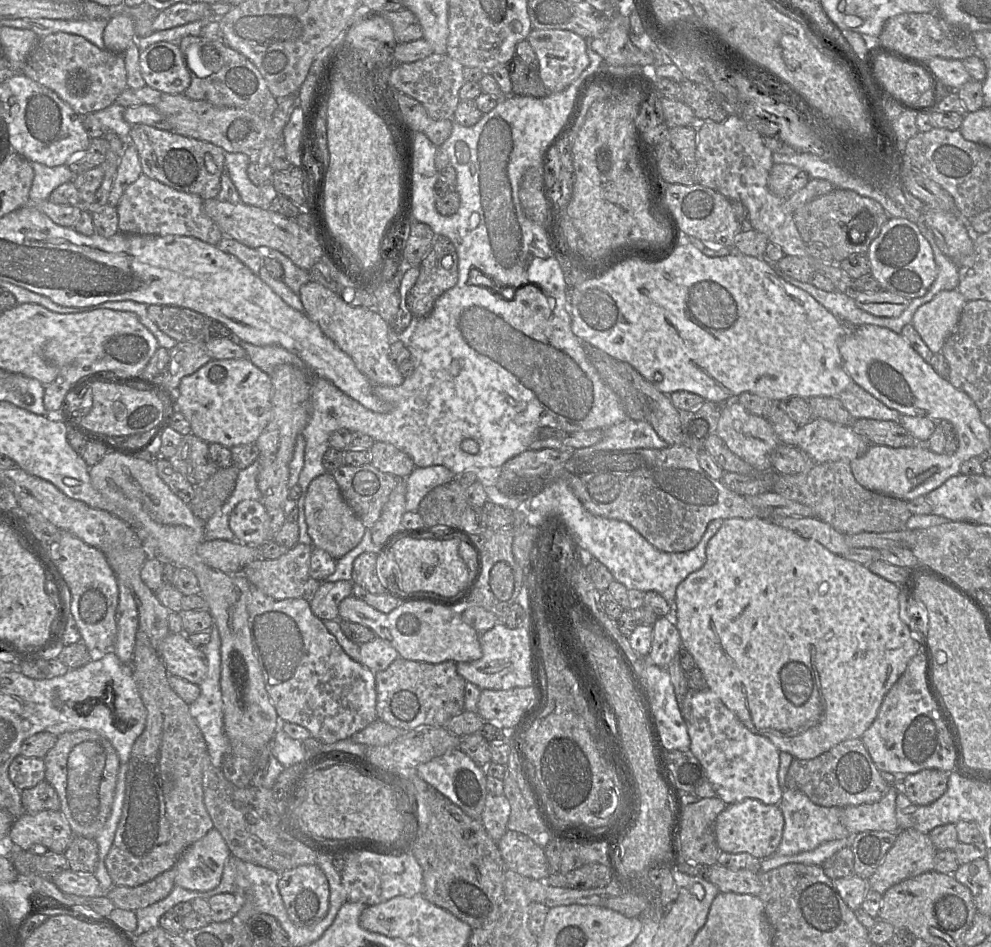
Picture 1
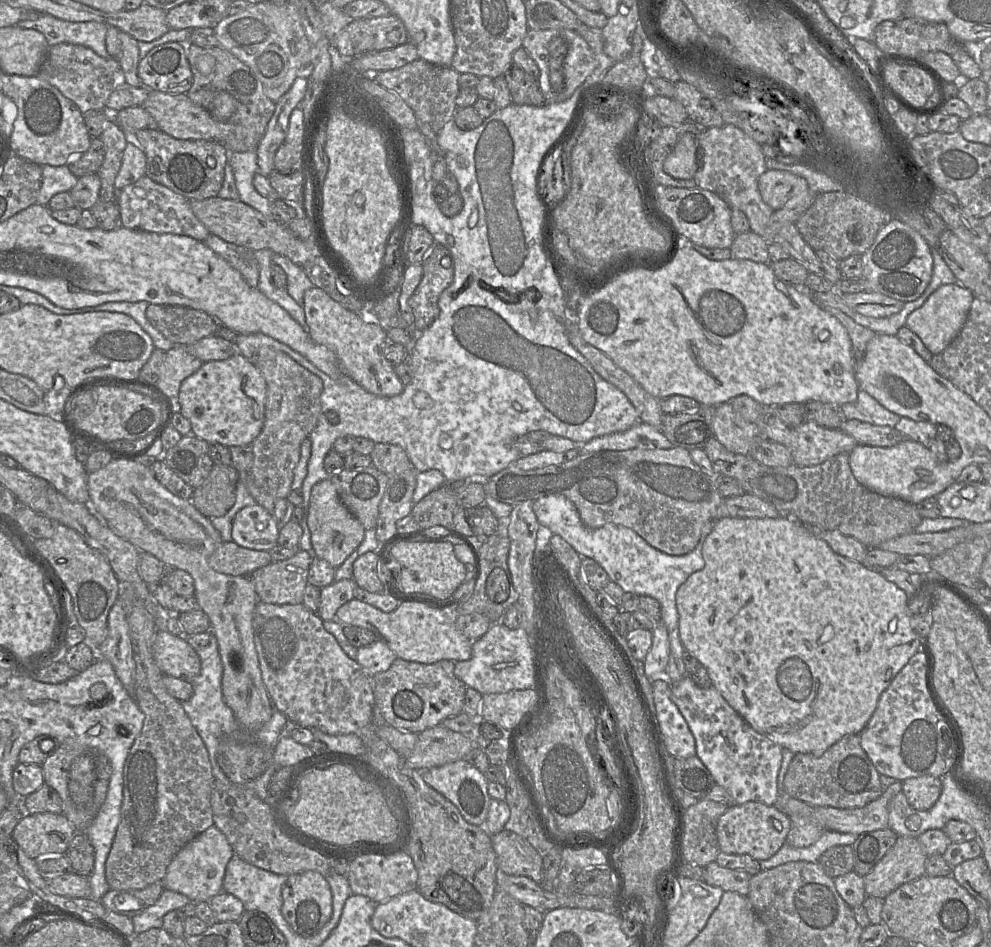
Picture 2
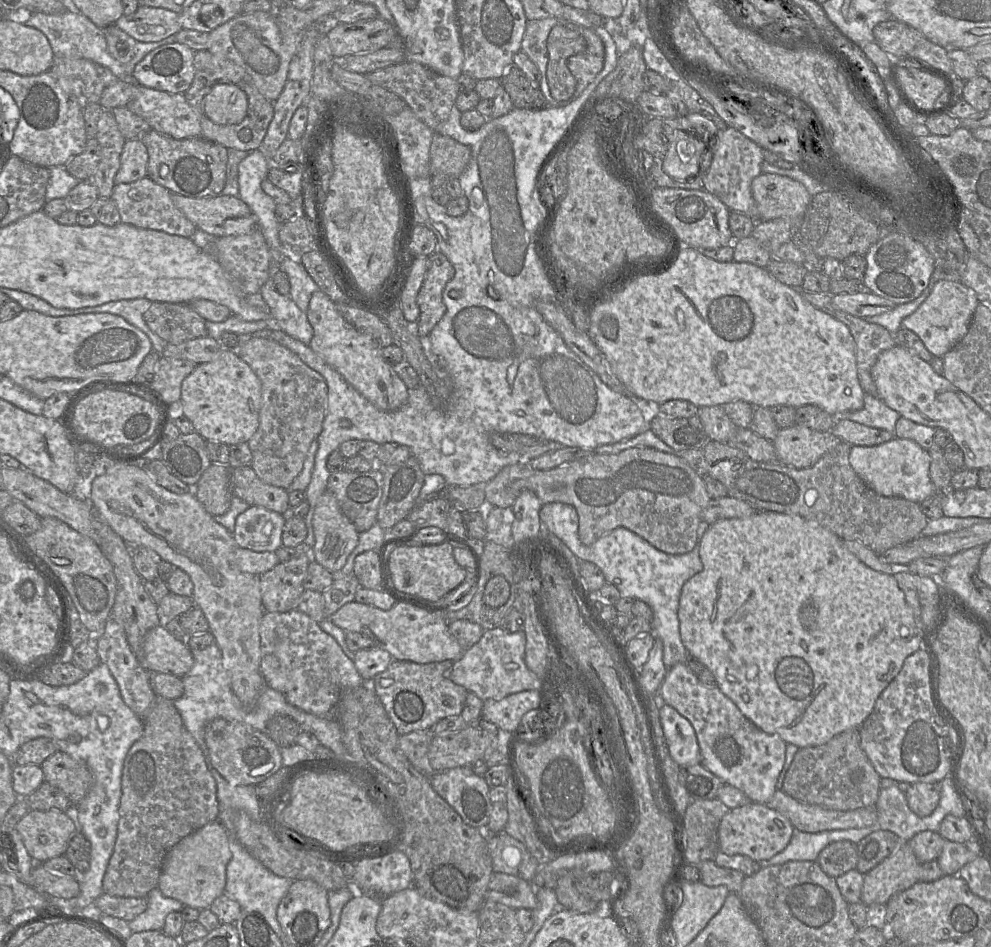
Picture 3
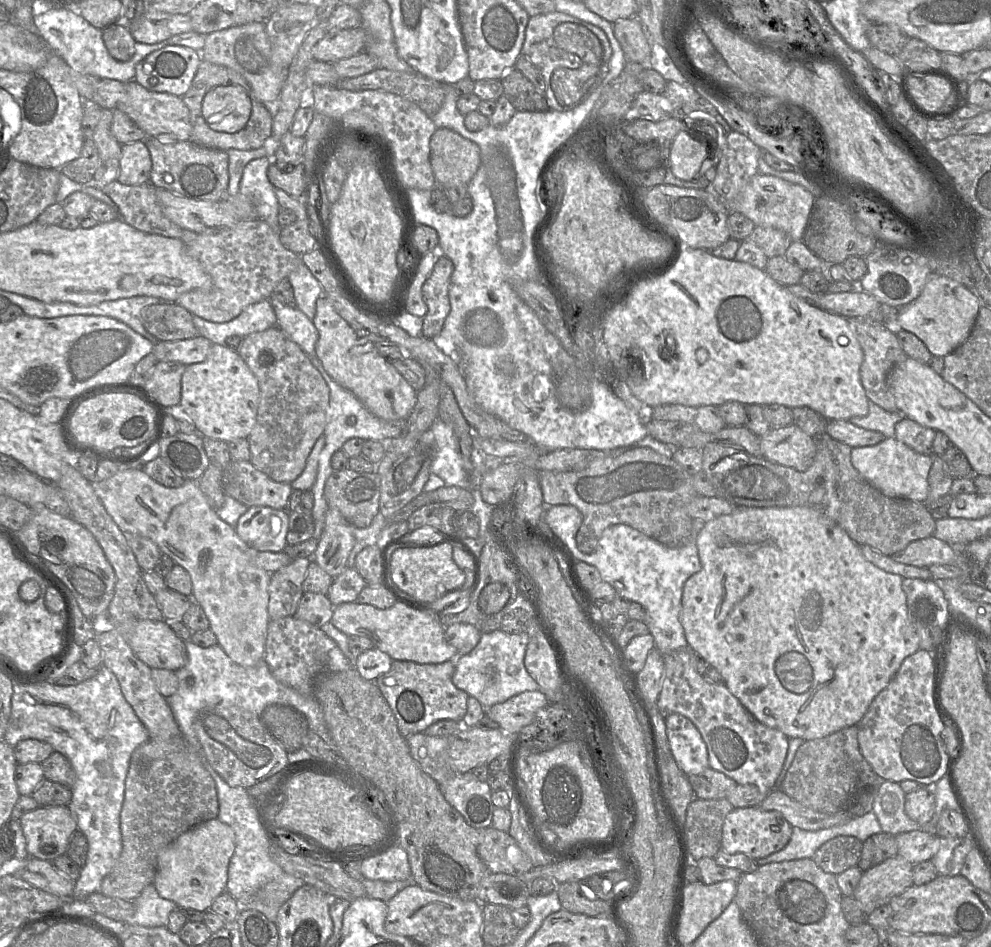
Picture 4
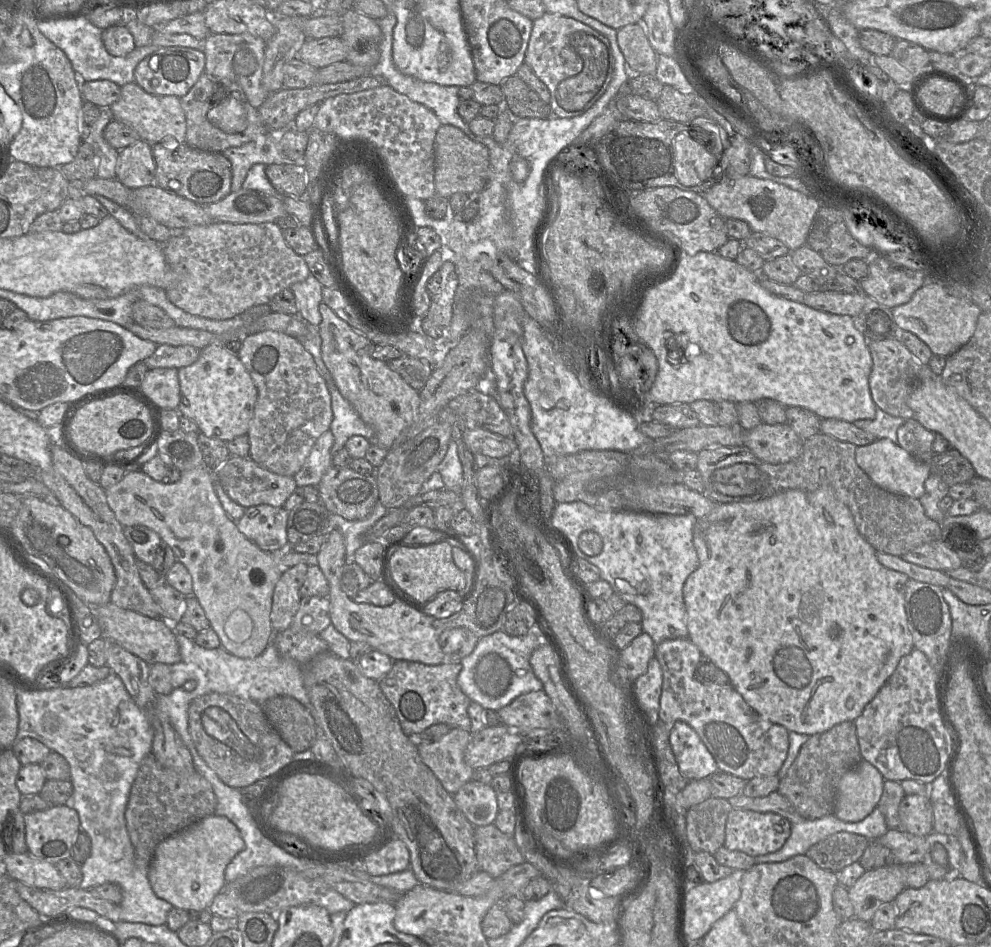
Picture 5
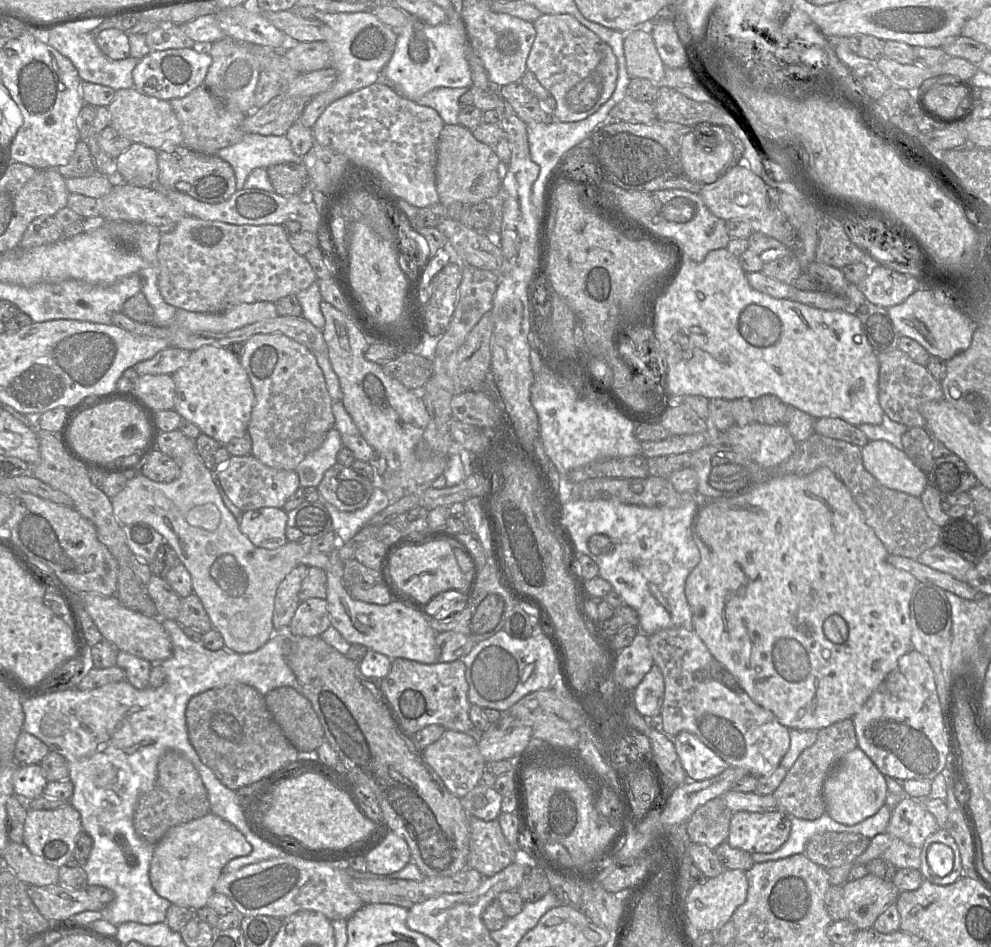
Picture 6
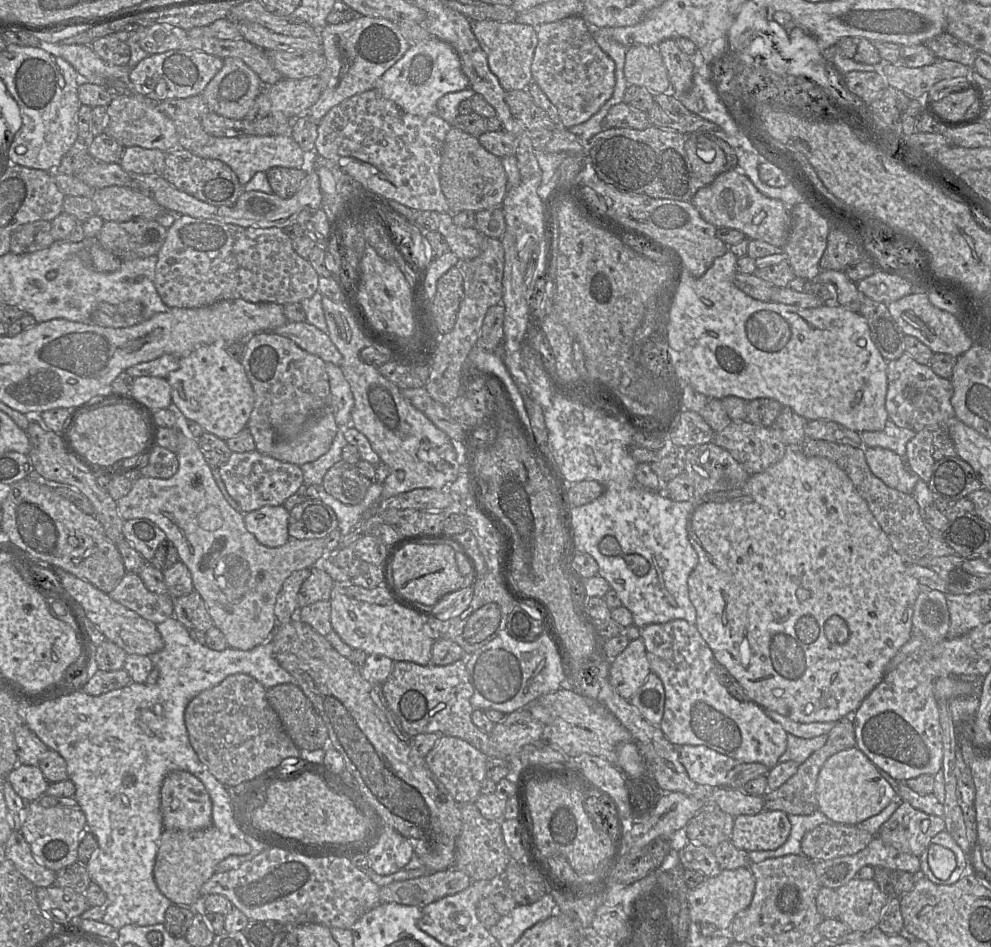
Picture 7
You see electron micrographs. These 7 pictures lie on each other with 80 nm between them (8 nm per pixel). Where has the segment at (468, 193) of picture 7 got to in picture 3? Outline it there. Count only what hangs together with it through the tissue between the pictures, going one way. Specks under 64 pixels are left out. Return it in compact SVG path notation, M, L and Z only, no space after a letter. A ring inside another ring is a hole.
M434 133L430 146L431 173L444 173L459 178L471 157L471 149L457 140Z

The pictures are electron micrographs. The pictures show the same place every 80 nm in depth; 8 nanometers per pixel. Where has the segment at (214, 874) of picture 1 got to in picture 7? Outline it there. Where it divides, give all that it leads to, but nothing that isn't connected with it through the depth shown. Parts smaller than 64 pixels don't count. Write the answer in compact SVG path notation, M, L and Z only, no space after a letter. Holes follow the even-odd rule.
M215 826L195 831L163 830L154 865L154 879L172 904L199 907L201 886L216 872L217 865L231 855L246 855L251 846L242 839L221 832Z

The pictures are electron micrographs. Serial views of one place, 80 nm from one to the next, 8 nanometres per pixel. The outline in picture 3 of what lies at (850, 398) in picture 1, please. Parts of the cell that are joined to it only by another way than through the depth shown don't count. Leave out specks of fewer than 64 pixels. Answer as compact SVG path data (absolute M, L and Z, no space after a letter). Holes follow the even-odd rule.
M864 395L864 406L861 410L845 412L842 419L847 419L868 427L883 429L894 433L897 420L902 417L898 412L888 407L880 398Z

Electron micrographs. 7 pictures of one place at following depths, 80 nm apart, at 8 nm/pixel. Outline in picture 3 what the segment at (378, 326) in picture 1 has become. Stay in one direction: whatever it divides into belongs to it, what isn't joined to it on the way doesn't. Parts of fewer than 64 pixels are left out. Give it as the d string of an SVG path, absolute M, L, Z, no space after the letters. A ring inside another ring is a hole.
M320 289L312 294L306 314L313 328L311 349L365 399L383 411L397 410L407 402L409 389L392 365L383 359L379 343L350 325L339 313L336 303Z

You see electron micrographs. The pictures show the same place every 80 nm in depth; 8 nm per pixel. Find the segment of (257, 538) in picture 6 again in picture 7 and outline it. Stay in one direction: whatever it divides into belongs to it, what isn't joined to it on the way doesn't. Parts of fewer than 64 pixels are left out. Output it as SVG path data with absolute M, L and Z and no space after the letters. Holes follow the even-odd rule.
M283 505L264 506L244 513L247 530L264 546L279 547L289 539L289 511Z

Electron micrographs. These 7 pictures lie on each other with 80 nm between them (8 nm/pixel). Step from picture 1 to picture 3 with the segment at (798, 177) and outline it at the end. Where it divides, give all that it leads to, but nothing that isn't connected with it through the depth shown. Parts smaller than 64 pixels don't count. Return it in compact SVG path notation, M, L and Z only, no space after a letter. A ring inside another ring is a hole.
M761 173L753 179L751 183L751 192L757 208L757 221L768 221L775 218L790 218L791 220L800 220L800 226L802 217L812 197L805 186L800 182L787 176L769 173Z

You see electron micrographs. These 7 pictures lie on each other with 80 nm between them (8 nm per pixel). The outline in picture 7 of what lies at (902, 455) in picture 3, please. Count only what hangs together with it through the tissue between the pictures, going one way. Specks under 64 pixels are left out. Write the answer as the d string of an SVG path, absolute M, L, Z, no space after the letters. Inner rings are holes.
M864 447L865 458L871 471L887 486L912 494L920 479L906 464L905 457L882 447Z

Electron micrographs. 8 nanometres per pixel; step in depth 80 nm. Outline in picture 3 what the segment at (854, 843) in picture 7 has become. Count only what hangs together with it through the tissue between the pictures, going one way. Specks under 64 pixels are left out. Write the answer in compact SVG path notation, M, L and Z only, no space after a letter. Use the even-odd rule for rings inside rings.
M842 840L828 844L817 858L817 863L827 875L837 878L849 870L856 869L856 844Z

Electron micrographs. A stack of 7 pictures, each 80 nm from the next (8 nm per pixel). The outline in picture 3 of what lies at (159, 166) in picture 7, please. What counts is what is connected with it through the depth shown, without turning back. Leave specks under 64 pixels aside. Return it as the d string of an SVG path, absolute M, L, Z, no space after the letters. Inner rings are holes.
M140 139L126 140L115 184L135 182L147 176L148 151Z

